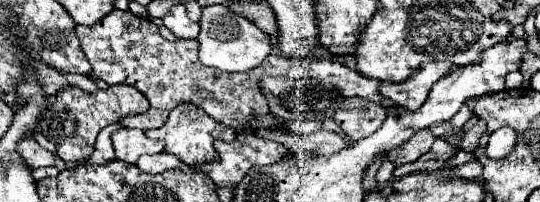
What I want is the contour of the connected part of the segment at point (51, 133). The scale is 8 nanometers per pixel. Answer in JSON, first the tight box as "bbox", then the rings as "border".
{"bbox":[40,85,148,161],"border":[[[110,85],[104,91],[94,91],[94,93],[86,93],[78,87],[66,87],[60,89],[54,97],[54,101],[50,103],[50,109],[42,115],[40,131],[56,143],[58,147],[58,157],[62,161],[84,161],[88,155],[92,155],[94,151],[94,143],[96,143],[96,135],[100,133],[100,129],[104,129],[110,123],[120,121],[122,117],[130,115],[130,113],[144,113],[148,109],[148,101],[146,97],[134,89],[132,85]]]}

